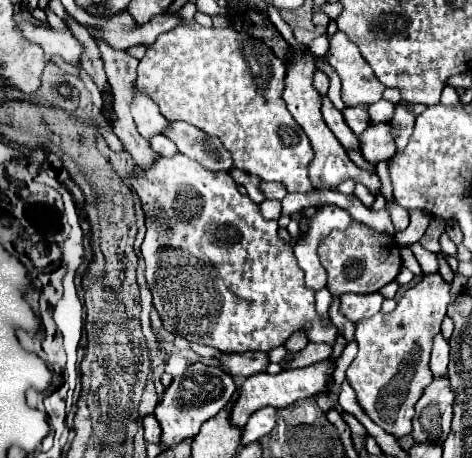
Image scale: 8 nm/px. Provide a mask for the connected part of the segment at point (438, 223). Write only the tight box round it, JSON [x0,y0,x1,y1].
[419,216,446,253]

